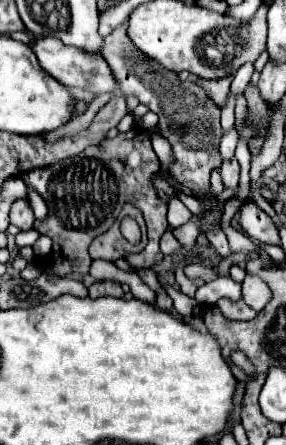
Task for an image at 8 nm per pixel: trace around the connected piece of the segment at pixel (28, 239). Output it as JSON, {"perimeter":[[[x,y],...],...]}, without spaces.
{"perimeter":[[[26,230],[26,232],[20,232],[18,236],[16,236],[16,246],[18,248],[24,248],[24,246],[32,246],[36,240],[38,240],[38,232],[36,230]]]}

